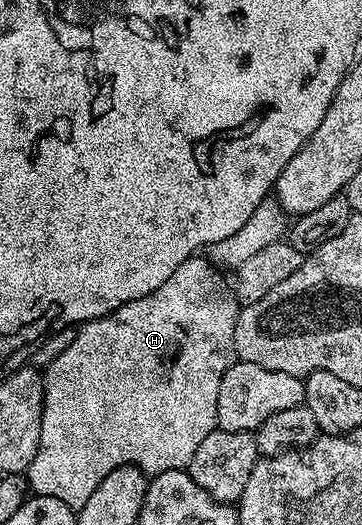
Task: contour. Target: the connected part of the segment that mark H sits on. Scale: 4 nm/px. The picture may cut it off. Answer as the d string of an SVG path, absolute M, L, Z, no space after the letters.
M193 257L182 261L182 265L178 265L178 269L174 269L173 275L166 281L162 281L162 285L158 285L158 289L154 289L154 293L146 293L146 297L138 297L138 301L130 301L126 305L119 307L117 311L111 311L109 315L104 315L100 319L92 319L89 323L83 324L77 330L74 341L70 341L70 345L66 345L66 349L62 349L62 353L58 357L54 357L52 364L43 372L44 381L44 408L42 409L42 429L38 437L38 453L34 453L34 461L30 461L26 472L28 486L37 495L45 495L46 497L58 497L58 501L62 501L67 507L79 509L82 505L86 505L86 501L90 501L90 493L94 493L94 489L101 483L107 475L114 469L119 467L137 467L143 471L145 475L151 477L158 473L166 473L167 471L183 471L187 468L189 461L194 457L194 453L198 453L198 445L202 445L202 441L206 441L206 437L210 437L210 433L217 430L216 414L218 413L218 385L222 385L222 377L232 366L234 362L234 325L236 324L236 316L238 314L238 303L230 294L230 287L220 280L221 272L204 257Z

